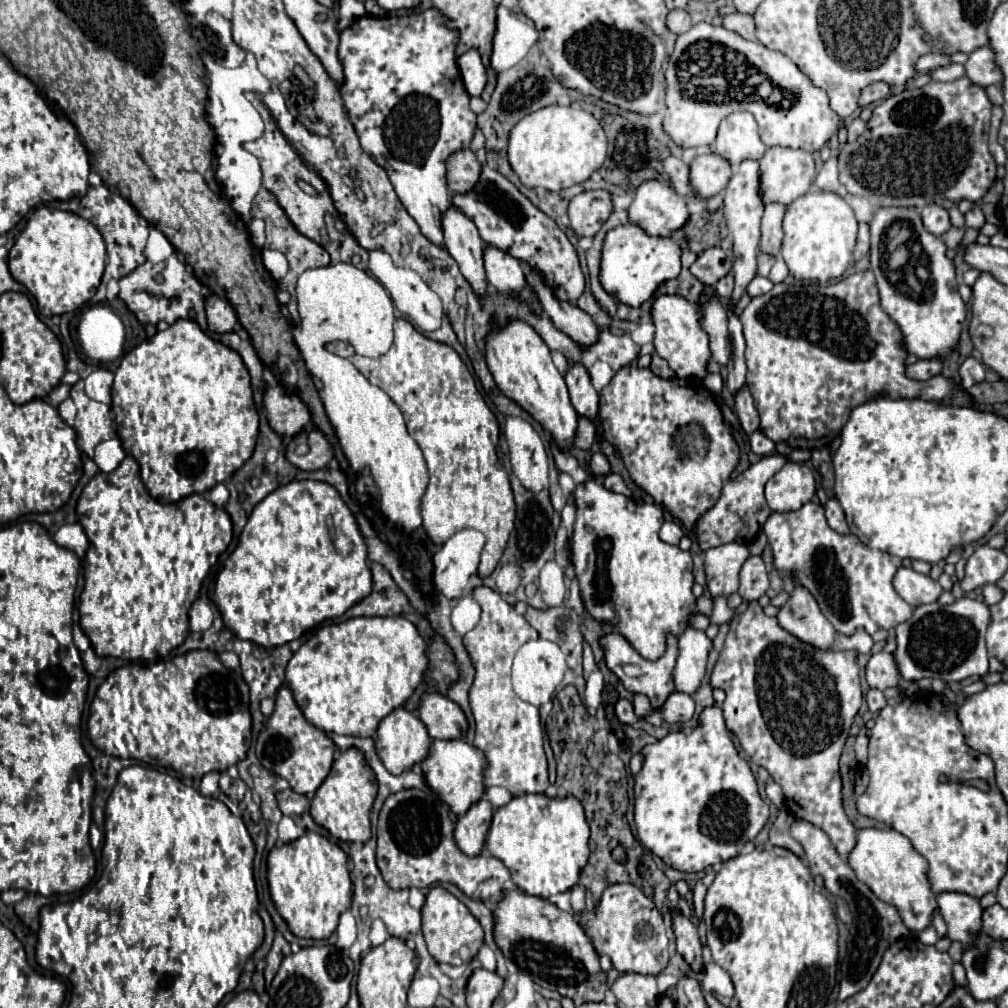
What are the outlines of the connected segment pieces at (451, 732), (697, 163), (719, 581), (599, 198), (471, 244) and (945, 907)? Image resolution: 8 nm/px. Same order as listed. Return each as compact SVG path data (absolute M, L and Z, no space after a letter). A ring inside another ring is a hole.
M424 693L418 705L418 717L432 739L460 739L468 731L464 711L440 693Z
M704 153L698 155L690 165L690 185L700 199L718 195L730 177L730 163L724 163L720 155Z
M740 543L720 545L704 555L706 585L712 597L730 597L738 591L738 573L748 557L748 547Z
M584 191L570 201L570 227L578 237L594 237L612 213L612 197L608 191Z
M452 205L446 211L442 225L448 253L460 265L460 273L470 283L472 291L486 299L488 281L484 271L484 241L480 239L476 225L466 215L460 215L460 211L456 211Z
M948 891L938 893L936 901L948 925L948 937L952 941L964 943L964 947L970 947L976 939L976 933L982 929L982 907L978 899L966 893Z

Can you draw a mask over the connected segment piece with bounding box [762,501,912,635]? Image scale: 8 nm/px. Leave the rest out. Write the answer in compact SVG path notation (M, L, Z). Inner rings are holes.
M810 501L798 511L772 513L762 531L772 547L774 569L806 587L838 633L852 635L858 627L874 633L880 627L892 629L910 619L912 607L892 587L892 575L902 565L902 559L870 549L854 533L836 533L826 523L820 503Z

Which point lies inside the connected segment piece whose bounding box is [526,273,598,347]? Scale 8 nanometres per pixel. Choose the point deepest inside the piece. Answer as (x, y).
(572, 321)

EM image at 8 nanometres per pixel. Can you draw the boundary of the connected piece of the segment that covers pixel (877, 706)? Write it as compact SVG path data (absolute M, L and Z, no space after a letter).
M870 689L870 691L866 693L866 703L868 703L870 711L876 713L876 711L880 711L880 709L886 705L886 697L882 695L880 689Z

